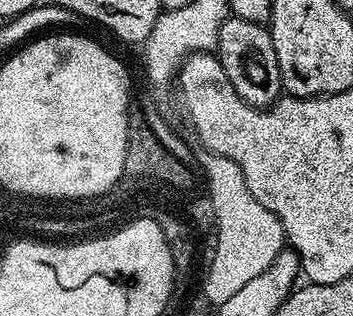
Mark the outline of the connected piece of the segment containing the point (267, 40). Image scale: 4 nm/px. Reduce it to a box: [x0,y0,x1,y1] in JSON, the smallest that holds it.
[217,17,283,107]

